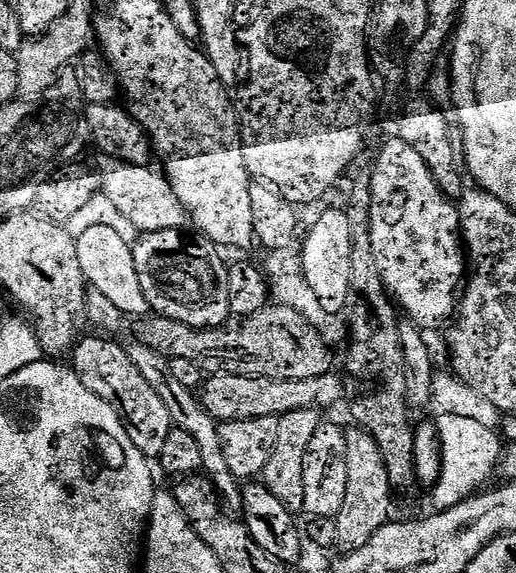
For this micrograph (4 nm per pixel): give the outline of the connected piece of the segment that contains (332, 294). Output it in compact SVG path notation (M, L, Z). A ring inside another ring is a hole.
M345 209L324 211L311 224L306 239L301 239L300 245L303 256L303 276L307 278L307 284L311 286L313 292L316 292L316 298L326 313L341 315L352 298L350 280L352 237Z

